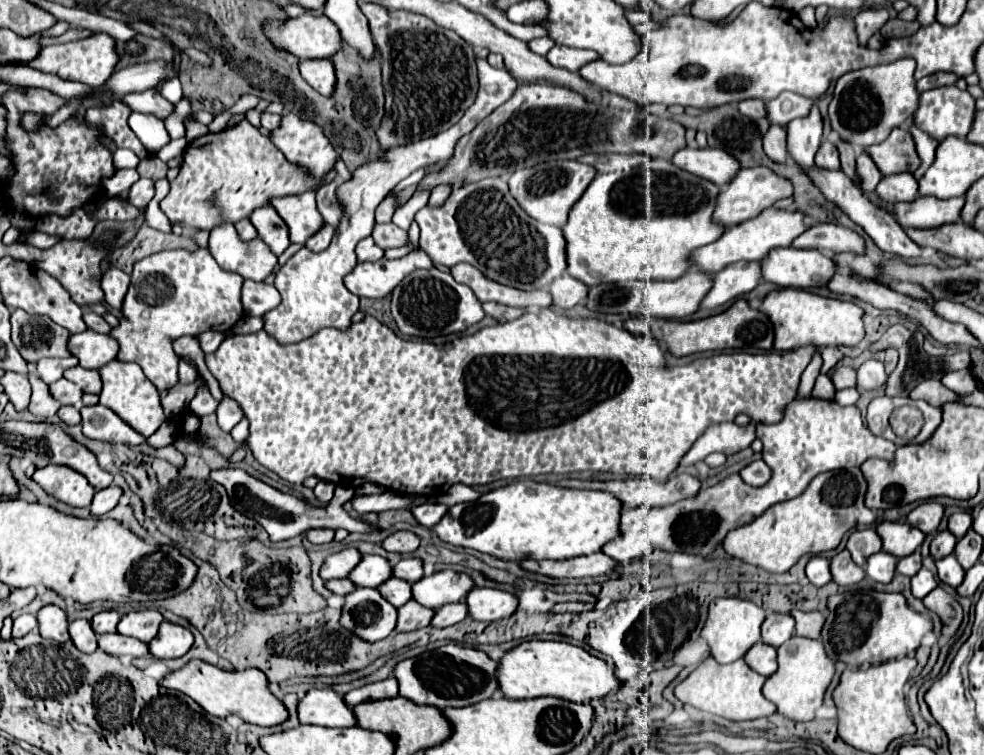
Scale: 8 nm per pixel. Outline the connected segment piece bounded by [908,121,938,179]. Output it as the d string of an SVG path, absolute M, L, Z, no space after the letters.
M912 121L908 123L908 131L910 131L910 133L912 133L912 137L914 137L916 151L918 151L920 161L922 161L920 169L918 169L918 171L914 171L914 177L916 177L916 179L920 179L920 177L926 173L926 169L934 163L934 153L936 153L938 141L936 141L934 137L930 137L928 133L924 133L922 129L918 129Z

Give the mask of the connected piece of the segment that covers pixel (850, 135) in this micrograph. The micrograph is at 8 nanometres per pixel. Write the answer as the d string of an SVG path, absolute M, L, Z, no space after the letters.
M896 59L892 63L880 63L874 67L844 73L836 81L834 97L828 109L832 129L838 131L844 141L850 141L854 147L858 147L860 133L864 137L870 137L864 139L862 145L872 145L874 141L882 141L882 137L886 137L890 129L906 125L906 121L916 113L920 97L916 89L914 71L916 71L914 59Z

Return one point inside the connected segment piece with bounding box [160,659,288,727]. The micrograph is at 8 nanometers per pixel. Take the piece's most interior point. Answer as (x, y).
(245, 693)

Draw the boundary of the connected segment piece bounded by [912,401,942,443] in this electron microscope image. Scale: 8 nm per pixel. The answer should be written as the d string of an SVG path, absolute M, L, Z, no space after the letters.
M916 401L916 405L918 405L920 411L924 411L924 427L922 427L920 435L912 439L912 443L922 443L922 441L926 441L926 439L936 431L936 427L940 425L940 421L942 421L942 409L934 409L934 407L928 405L926 401Z

